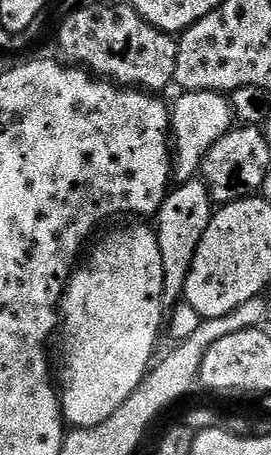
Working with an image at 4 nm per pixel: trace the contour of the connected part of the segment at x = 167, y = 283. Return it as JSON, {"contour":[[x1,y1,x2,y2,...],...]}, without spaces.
{"contour":[[194,177,188,183,174,186,166,194,155,216,159,253,163,253,163,293,166,304,172,305,184,296,189,266,193,264,199,241,203,241,203,233,207,233,207,225,213,219,214,210,215,203,208,186,200,178]]}

